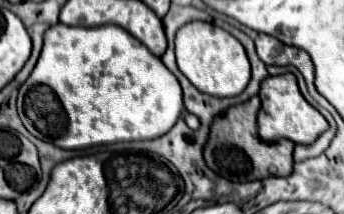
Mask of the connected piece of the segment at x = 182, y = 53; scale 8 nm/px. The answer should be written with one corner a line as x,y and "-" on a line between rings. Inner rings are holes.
191,21
183,25
175,37
175,55
181,73
203,93
233,97
239,95
249,81
251,69
243,45
221,27
205,21

